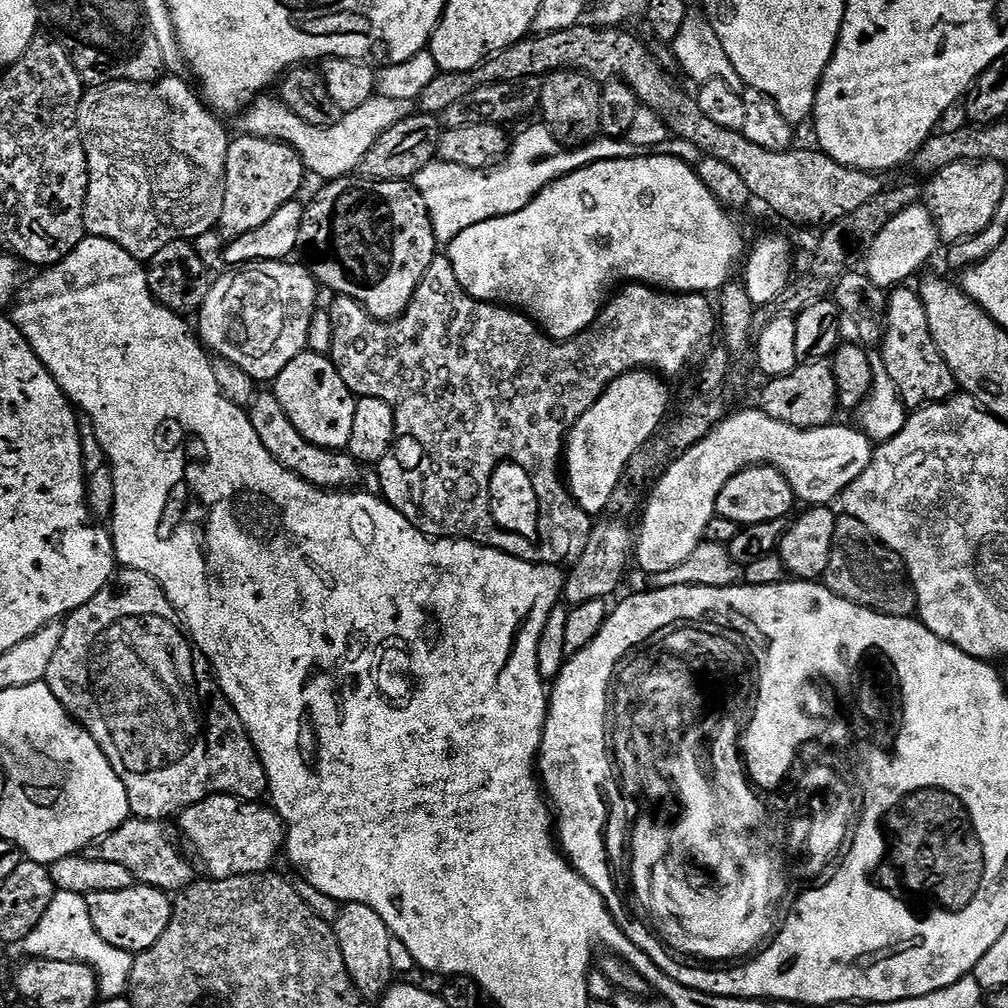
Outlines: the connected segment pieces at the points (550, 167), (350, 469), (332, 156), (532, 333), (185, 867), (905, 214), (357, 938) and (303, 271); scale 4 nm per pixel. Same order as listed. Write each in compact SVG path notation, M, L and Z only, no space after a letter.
M537 122L517 140L515 137L508 159L496 168L475 172L437 158L418 170L414 183L426 202L426 210L432 215L432 229L437 241L447 242L462 234L462 230L478 226L478 222L522 210L546 185L593 163L594 155L590 149L588 146L579 150L564 147L556 141L545 123Z
M261 391L247 413L262 446L266 446L266 450L270 450L273 458L286 470L290 470L295 476L301 476L306 483L325 490L348 490L355 485L352 483L359 478L361 465L347 451L319 448L302 438L302 434L298 434L294 422L290 422L286 410L282 410L278 398L271 391Z
M272 94L258 96L239 113L240 121L237 122L235 131L242 136L277 140L290 146L300 155L305 169L311 175L313 172L314 175L321 176L321 181L324 182L351 177L359 169L362 158L370 154L370 146L374 146L374 142L378 142L378 138L382 138L386 130L390 130L414 112L413 101L399 101L377 94L358 110L346 112L342 119L334 122L334 126L319 128L298 118L298 114L294 114L294 110L290 110L290 106L286 106L283 100L275 95L268 95Z
M438 254L432 260L430 270L426 270L426 274L422 278L422 282L418 286L418 290L414 294L414 298L407 311L398 320L385 322L383 320L375 320L369 312L358 302L354 302L354 298L349 296L336 296L333 304L330 305L332 314L332 322L334 324L334 346L330 353L332 365L338 370L338 374L342 374L342 382L346 382L346 386L350 389L353 396L359 398L361 396L369 396L370 398L378 398L382 402L386 402L392 407L392 413L396 419L396 440L392 443L392 451L386 458L382 458L382 462L378 465L380 472L380 488L383 499L387 500L393 508L396 508L416 527L419 532L423 532L425 536L433 538L447 538L449 540L470 540L473 544L482 544L486 548L497 548L499 552L510 554L510 550L518 550L514 548L512 542L518 542L516 538L508 538L504 534L500 534L492 522L500 522L494 514L494 496L490 494L492 488L492 480L497 479L499 470L503 464L508 464L512 468L521 468L526 470L528 474L528 482L532 486L534 492L534 500L536 500L536 512L540 510L540 520L542 520L542 534L546 538L546 550L550 552L540 552L540 556L548 558L548 564L557 566L575 564L578 558L582 558L582 550L586 550L586 546L590 542L590 534L594 527L593 517L576 505L572 498L572 493L568 491L565 481L562 479L562 457L568 439L568 433L572 427L579 422L582 414L586 414L586 410L590 410L590 406L594 406L594 402L598 402L598 398L606 391L611 384L618 379L619 376L625 376L628 372L637 370L655 370L661 377L680 376L688 368L688 363L701 355L700 347L707 342L708 336L717 335L718 332L718 312L707 295L698 292L689 292L687 294L677 294L675 292L666 292L658 288L649 288L647 284L626 284L623 285L609 299L604 308L600 312L600 317L587 328L582 334L578 334L573 340L554 340L550 336L544 335L543 331L538 327L535 320L524 315L519 310L513 310L507 306L499 304L489 304L482 300L476 300L468 295L460 288L458 278L454 274L452 264L448 260L447 255Z
M129 818L125 824L118 826L118 830L96 841L90 852L91 859L114 862L117 866L130 870L133 881L160 888L169 894L179 893L193 883L194 875L192 876L191 862L184 857L185 849L178 843L177 833L173 829L172 833L168 826L158 820Z
M923 203L904 208L902 214L890 218L882 229L882 234L867 245L866 255L862 261L862 271L874 282L874 286L891 290L908 282L908 279L942 247L940 232L927 207Z
M345 903L334 921L338 946L346 962L346 970L354 986L369 1002L379 1001L394 984L394 973L390 962L390 942L392 931L382 922L382 918L370 906Z
M260 260L239 270L228 270L225 276L211 281L206 302L198 313L198 335L205 349L213 357L234 362L234 366L246 370L246 374L257 382L275 381L276 376L308 348L312 319L318 311L318 285L303 263L292 263L288 260Z

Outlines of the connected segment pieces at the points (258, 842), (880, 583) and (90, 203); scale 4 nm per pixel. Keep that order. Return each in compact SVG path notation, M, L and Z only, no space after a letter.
M217 794L207 796L202 802L190 806L185 812L181 812L178 817L179 835L183 843L189 849L196 848L200 855L200 860L204 863L204 868L209 877L214 880L225 880L235 876L258 876L269 871L268 868L276 860L276 855L281 855L282 849L286 844L286 829L280 815L271 807L263 803L253 802L251 800L239 800L236 796L227 794Z
M847 514L837 515L834 526L834 546L826 566L822 583L838 598L846 598L863 608L894 618L915 617L916 591L908 577L908 566L894 550L890 550L878 537L870 534L858 518Z
M171 74L154 84L117 80L115 84L85 91L80 103L80 137L88 159L85 233L122 246L122 250L141 262L152 260L170 242L193 242L220 223L230 135L220 125L221 117L197 93L197 97L192 93L188 82Z

